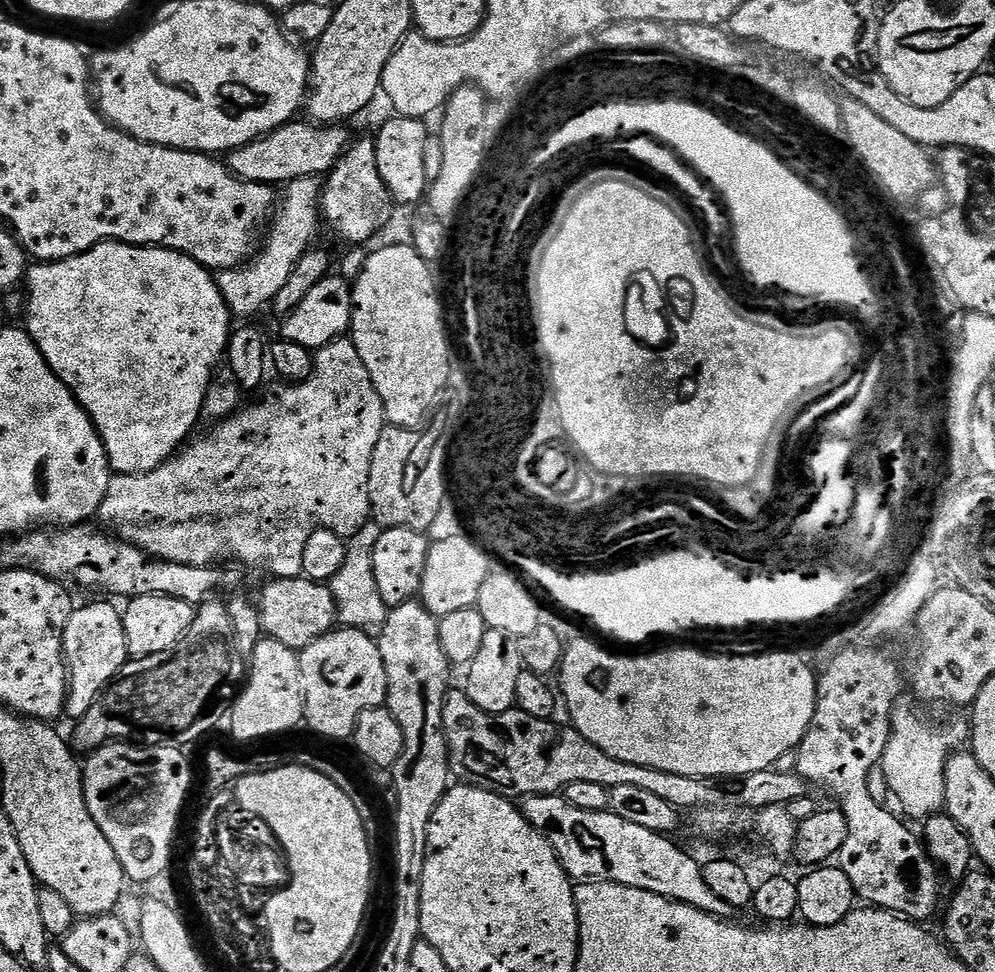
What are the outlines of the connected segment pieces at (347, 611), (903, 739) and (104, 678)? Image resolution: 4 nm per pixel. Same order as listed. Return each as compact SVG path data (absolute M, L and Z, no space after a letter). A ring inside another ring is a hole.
M369 522L361 526L353 536L347 537L346 562L342 562L342 570L338 570L338 574L334 574L330 581L339 623L369 634L378 634L382 630L390 611L388 604L382 602L382 594L378 594L378 581L374 578L374 545L378 543L381 531L377 524Z
M897 711L893 715L892 736L886 742L879 767L882 772L884 768L884 780L889 790L910 815L927 818L937 815L945 807L948 760L969 736L970 724L967 719L948 720L940 725L916 712Z
M112 604L73 607L64 627L64 662L68 665L67 715L72 715L73 721L82 719L129 659L124 618L119 607Z

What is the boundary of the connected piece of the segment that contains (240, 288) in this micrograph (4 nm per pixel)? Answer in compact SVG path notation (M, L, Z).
M315 176L293 180L287 185L285 192L288 193L279 201L278 211L267 229L268 241L265 244L263 241L259 251L243 266L223 269L215 277L218 290L233 317L258 315L263 308L271 305L278 290L286 286L286 278L290 278L294 266L304 257L304 253L313 247L312 239L315 238L316 231L322 228L321 191L321 181Z

